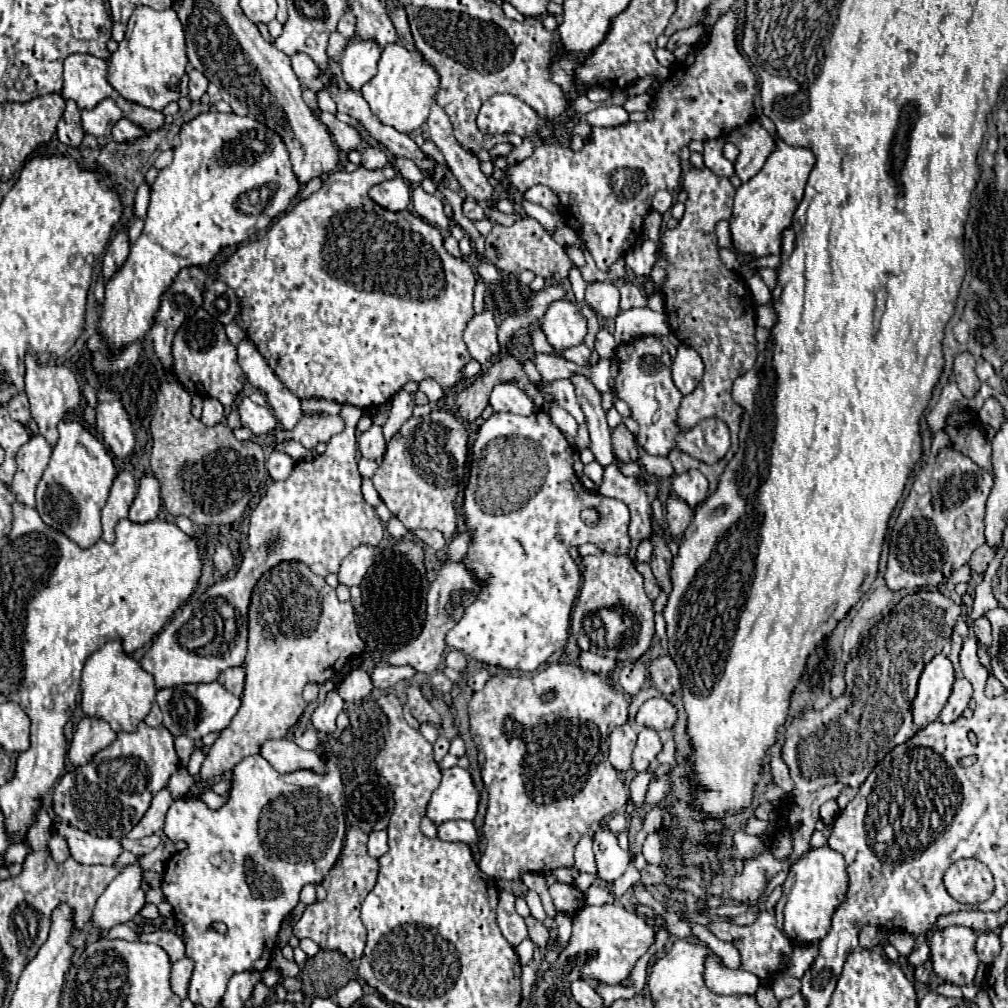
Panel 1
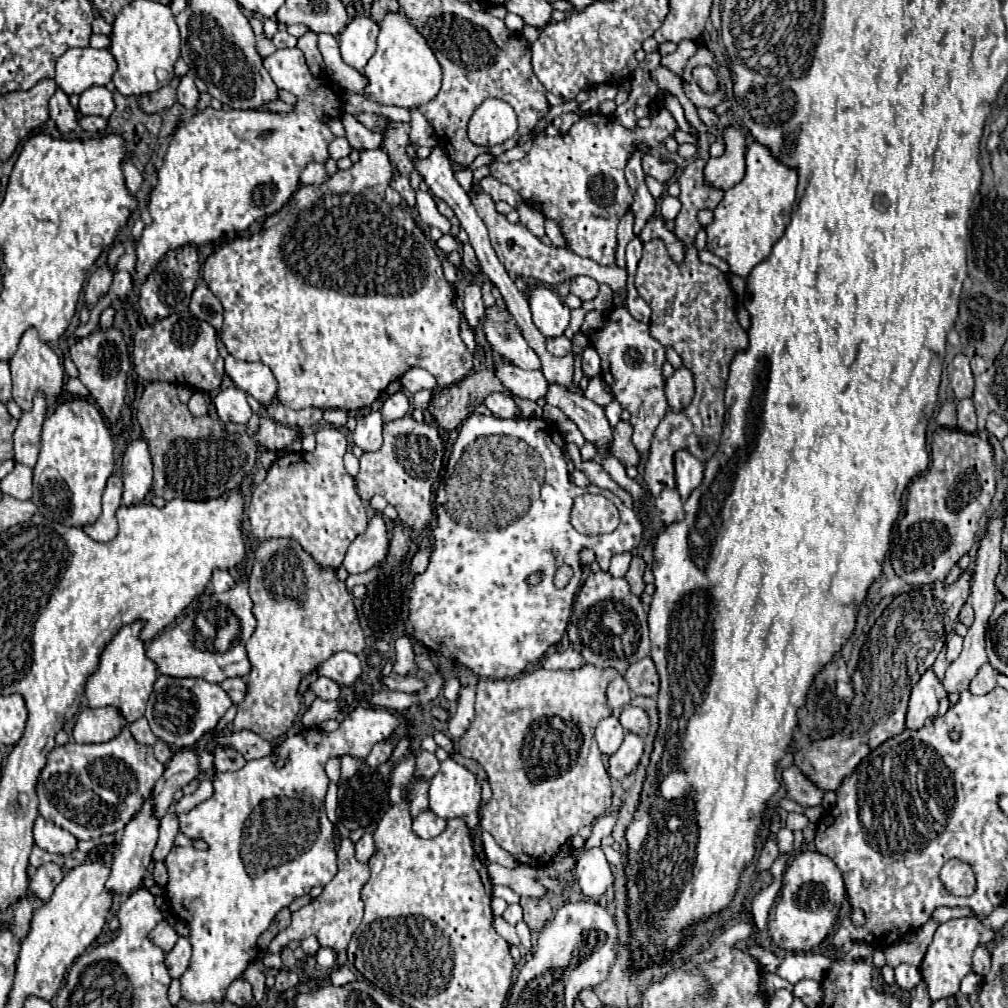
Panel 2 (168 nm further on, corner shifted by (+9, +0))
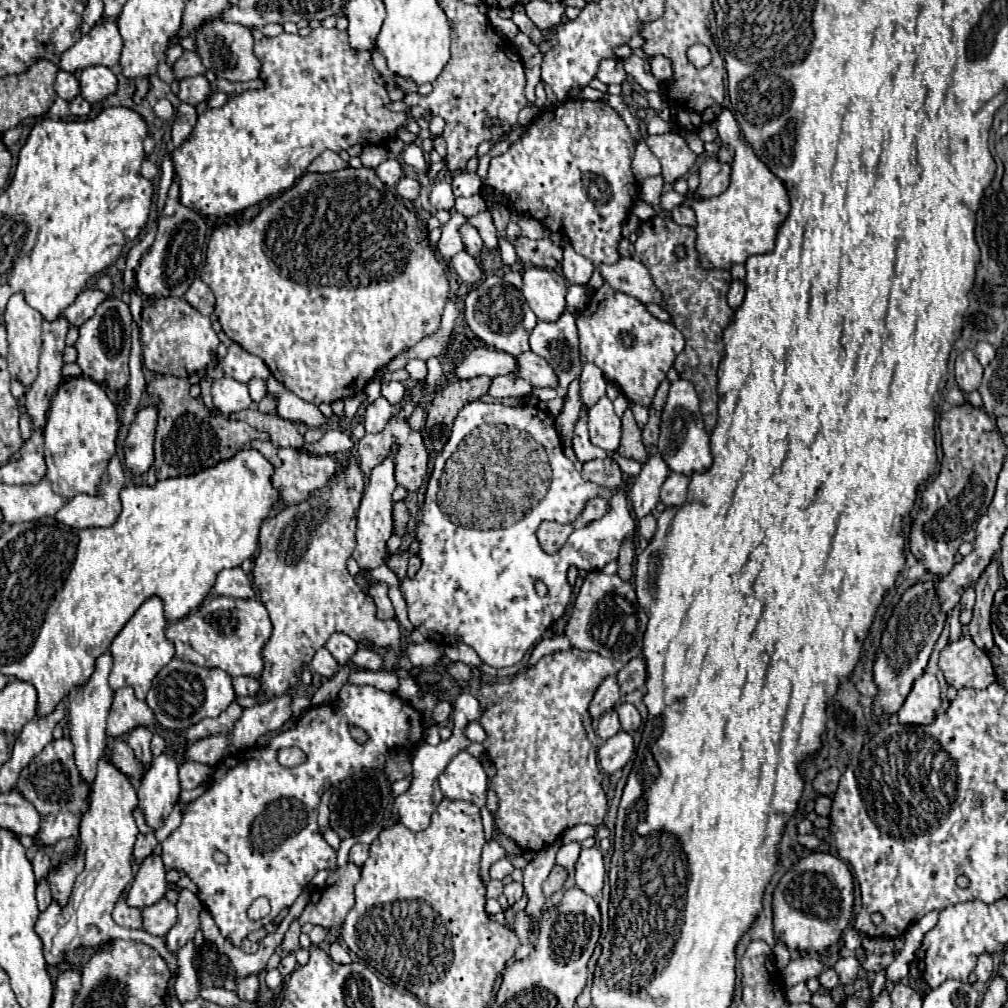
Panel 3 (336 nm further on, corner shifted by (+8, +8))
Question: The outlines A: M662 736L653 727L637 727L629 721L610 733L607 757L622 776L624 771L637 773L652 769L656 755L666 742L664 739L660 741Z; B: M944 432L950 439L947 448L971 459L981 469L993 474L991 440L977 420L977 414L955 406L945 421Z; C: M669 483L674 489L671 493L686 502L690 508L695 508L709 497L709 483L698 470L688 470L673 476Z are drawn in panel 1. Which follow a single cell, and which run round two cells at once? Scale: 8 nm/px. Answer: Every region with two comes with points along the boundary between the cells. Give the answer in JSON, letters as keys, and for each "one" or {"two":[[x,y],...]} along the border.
{"A":{"two":[[638,727],[638,734],[631,755],[632,770]]},"B":"one","C":"one"}

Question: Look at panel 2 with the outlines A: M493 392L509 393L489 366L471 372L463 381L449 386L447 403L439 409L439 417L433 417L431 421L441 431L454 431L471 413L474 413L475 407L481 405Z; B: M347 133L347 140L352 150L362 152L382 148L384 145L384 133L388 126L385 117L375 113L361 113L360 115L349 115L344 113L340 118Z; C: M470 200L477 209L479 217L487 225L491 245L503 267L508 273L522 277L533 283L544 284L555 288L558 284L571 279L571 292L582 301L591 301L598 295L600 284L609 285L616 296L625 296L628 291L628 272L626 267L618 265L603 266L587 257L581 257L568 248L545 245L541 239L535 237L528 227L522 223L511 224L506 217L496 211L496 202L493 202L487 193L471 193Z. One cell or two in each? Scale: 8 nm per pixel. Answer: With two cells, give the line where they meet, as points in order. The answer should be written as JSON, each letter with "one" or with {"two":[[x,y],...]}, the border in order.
{"A":"one","B":{"two":[[357,116],[356,118],[368,128],[377,129],[380,132]]},"C":{"two":[[570,278],[577,275],[586,275],[592,277],[599,284]]}}

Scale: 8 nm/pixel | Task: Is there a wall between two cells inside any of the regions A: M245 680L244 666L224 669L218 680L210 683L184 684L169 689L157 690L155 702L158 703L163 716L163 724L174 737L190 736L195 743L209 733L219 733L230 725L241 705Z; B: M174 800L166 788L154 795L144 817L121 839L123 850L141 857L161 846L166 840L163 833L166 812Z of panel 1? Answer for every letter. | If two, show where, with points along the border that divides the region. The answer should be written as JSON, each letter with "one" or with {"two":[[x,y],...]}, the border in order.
{"A":{"two":[[217,682],[229,691],[240,697]]},"B":{"two":[[162,830],[159,829],[147,836],[136,839],[124,836]]}}

